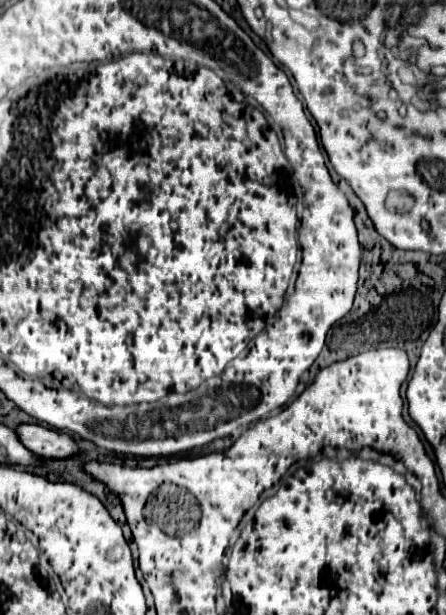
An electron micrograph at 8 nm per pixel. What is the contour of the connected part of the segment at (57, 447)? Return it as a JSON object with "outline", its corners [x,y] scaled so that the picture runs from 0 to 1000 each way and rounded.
{"outline":[[[52,689],[38,696],[38,706],[47,709],[47,719],[83,735],[96,745],[114,748],[141,748],[141,745],[164,745],[177,741],[186,732],[168,722],[159,709],[146,702],[128,702],[87,689]]]}

